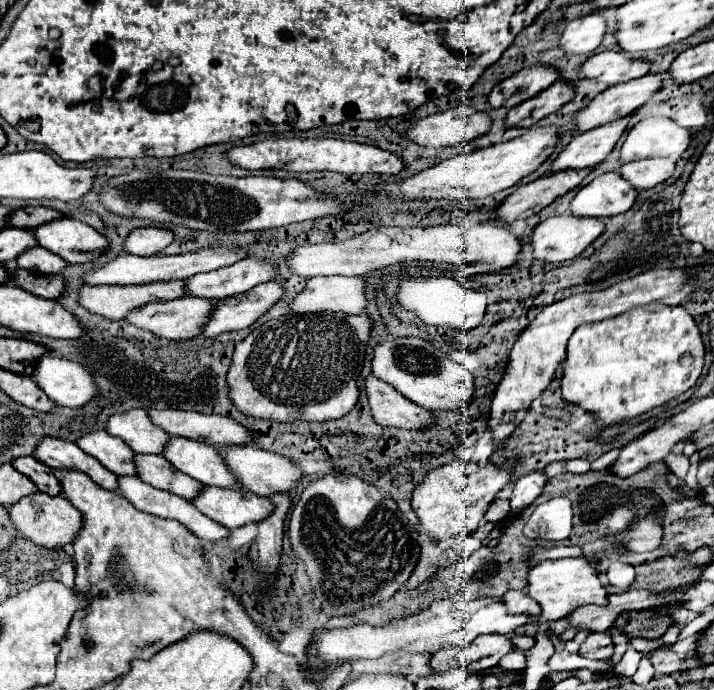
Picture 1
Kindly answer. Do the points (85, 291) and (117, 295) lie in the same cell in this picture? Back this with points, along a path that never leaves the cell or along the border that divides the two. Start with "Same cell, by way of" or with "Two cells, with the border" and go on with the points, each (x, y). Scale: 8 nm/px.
Same cell, by way of (101, 296)

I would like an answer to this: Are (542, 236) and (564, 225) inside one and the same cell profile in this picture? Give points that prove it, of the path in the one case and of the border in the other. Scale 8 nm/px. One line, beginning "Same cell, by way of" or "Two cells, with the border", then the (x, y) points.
Same cell, by way of (553, 236)

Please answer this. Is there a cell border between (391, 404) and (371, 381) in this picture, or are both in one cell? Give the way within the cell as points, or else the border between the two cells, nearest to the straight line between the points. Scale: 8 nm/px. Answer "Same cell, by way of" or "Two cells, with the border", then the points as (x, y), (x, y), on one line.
Same cell, by way of (381, 406)

